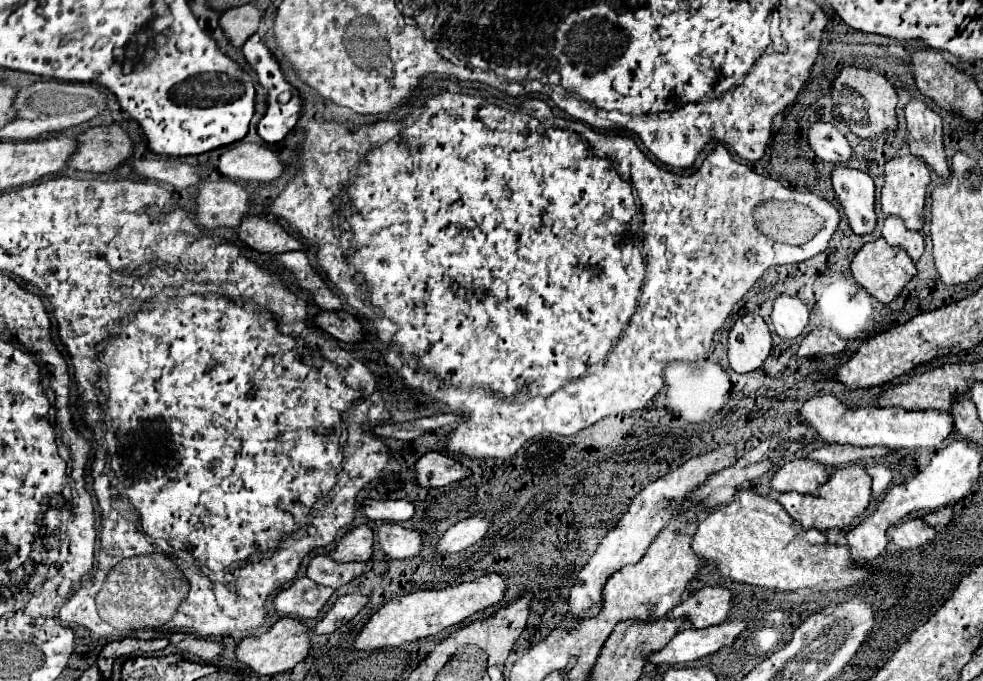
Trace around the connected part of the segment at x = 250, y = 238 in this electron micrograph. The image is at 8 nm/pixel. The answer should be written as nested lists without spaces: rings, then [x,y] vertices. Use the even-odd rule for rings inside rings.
[[[246,215],[242,217],[240,225],[236,227],[236,235],[242,243],[246,243],[250,249],[260,253],[284,253],[294,249],[306,249],[304,243],[288,235],[278,223],[272,223],[258,215]]]

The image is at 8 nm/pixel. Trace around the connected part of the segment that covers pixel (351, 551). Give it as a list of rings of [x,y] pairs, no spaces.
[[[358,525],[352,531],[346,531],[346,535],[338,541],[336,549],[332,549],[328,555],[336,563],[346,561],[368,561],[372,557],[372,529],[368,525]]]

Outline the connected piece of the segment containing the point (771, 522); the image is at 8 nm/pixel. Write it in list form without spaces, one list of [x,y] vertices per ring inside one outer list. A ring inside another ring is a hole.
[[[738,489],[732,503],[720,505],[716,511],[704,517],[704,525],[698,525],[692,537],[692,551],[700,555],[706,563],[714,563],[720,575],[732,581],[758,585],[766,589],[778,589],[778,591],[796,591],[802,587],[810,587],[818,591],[844,589],[848,585],[858,583],[864,577],[864,571],[856,571],[856,563],[850,561],[850,553],[846,545],[828,543],[826,535],[820,533],[818,529],[804,529],[786,513],[786,509],[782,509],[778,501],[760,495],[752,489]]]

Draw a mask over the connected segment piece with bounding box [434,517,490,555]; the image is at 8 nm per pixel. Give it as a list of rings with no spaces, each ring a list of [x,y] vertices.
[[[470,517],[470,519],[458,521],[438,539],[434,553],[436,555],[458,553],[458,551],[474,545],[478,539],[482,539],[488,527],[490,527],[490,519],[484,519],[484,517]]]

